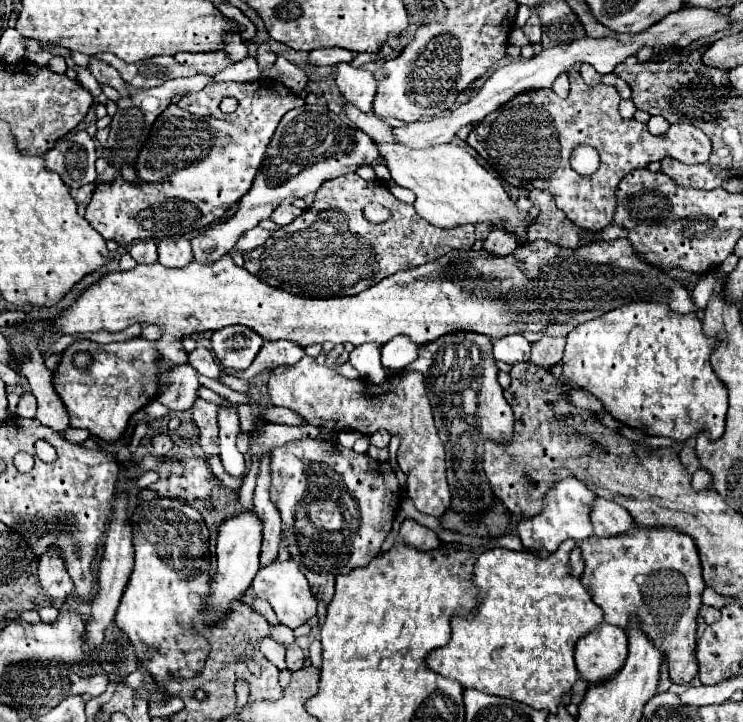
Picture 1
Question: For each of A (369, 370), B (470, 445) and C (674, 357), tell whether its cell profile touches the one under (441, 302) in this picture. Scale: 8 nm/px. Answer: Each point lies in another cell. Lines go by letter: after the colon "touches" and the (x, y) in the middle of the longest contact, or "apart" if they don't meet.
A: touches (369, 342)
B: touches (459, 332)
C: touches (630, 303)

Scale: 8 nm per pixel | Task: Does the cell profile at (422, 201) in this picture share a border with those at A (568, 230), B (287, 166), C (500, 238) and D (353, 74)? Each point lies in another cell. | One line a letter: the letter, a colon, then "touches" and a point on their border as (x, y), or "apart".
A: touches (528, 229)
B: touches (368, 135)
C: touches (508, 232)
D: touches (358, 108)

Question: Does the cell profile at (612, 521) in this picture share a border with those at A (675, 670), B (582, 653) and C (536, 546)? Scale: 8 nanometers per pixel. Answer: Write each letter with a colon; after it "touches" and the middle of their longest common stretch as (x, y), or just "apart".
A: touches (614, 536)
B: apart
C: touches (590, 517)

